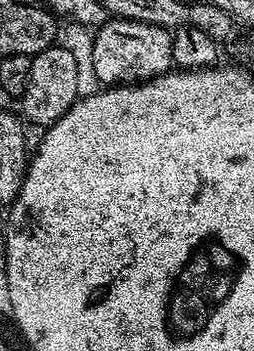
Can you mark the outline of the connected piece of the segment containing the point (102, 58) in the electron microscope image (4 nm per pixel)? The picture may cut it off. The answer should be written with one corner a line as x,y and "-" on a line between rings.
111,17
94,32
91,67
103,85
130,85
166,75
173,67
172,32
161,25

